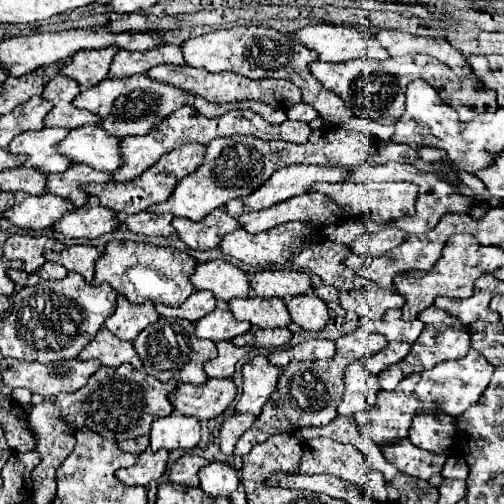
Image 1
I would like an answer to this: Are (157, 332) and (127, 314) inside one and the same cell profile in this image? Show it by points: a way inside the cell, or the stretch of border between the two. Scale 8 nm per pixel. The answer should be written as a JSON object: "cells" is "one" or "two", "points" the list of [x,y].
{"cells":"two","points":[[133,342],[138,333],[148,327],[148,325],[155,323],[159,316]]}

